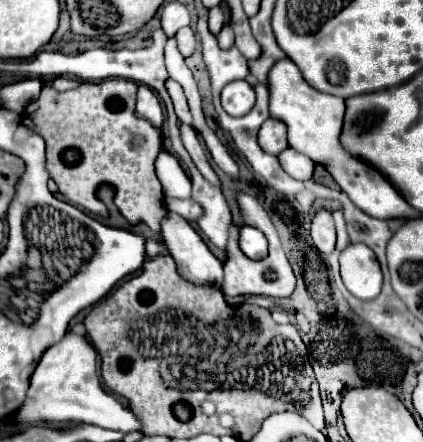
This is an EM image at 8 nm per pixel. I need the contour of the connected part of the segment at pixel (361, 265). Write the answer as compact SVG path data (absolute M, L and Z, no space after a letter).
M350 243L340 253L340 275L346 289L362 299L370 301L380 295L382 271L374 251L364 243Z

